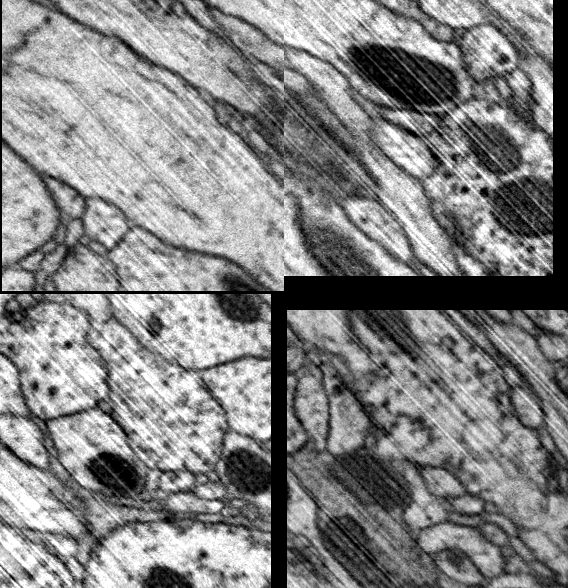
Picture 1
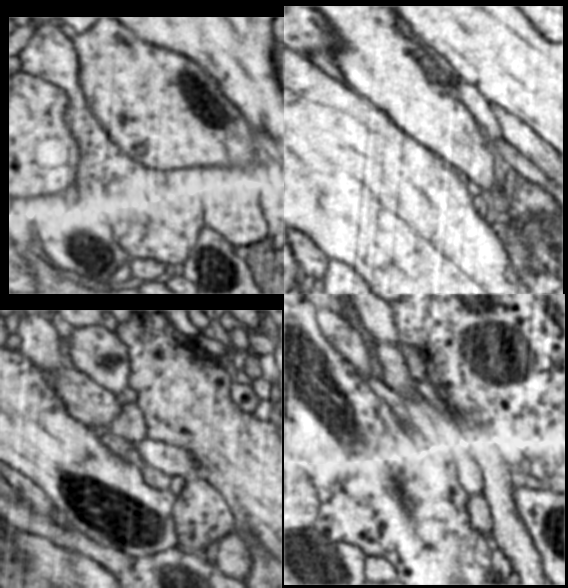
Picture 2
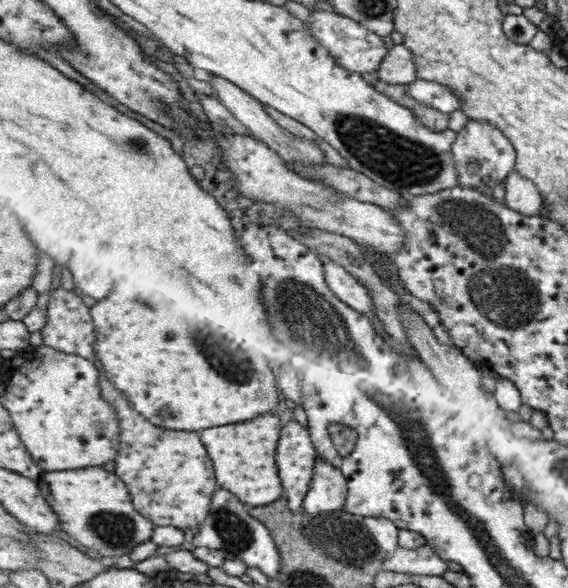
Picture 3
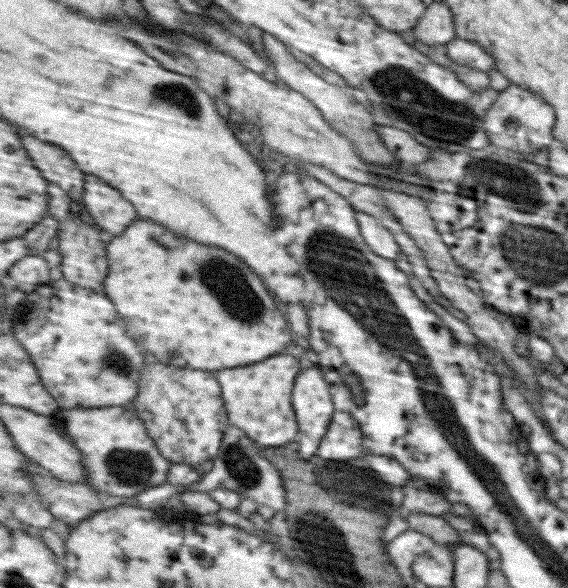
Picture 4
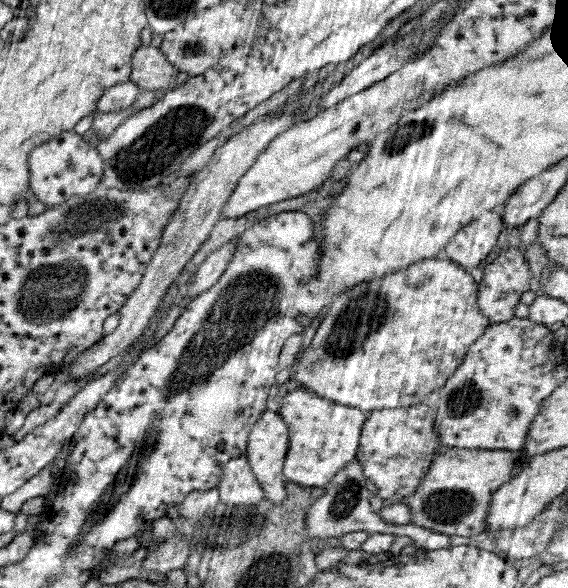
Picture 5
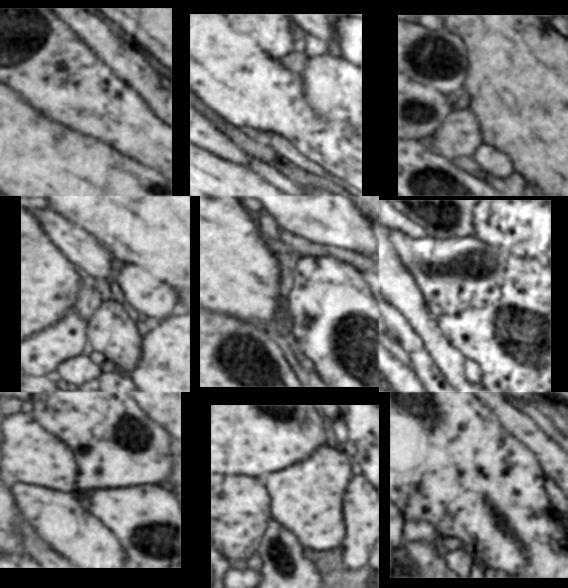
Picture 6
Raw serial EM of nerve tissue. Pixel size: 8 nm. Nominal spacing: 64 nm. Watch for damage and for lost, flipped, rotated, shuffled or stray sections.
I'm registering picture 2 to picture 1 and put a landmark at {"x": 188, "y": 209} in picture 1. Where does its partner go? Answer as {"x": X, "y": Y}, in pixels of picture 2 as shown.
{"x": 434, "y": 292}

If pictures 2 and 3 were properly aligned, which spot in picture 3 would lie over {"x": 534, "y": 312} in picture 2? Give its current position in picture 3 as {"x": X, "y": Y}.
{"x": 546, "y": 254}

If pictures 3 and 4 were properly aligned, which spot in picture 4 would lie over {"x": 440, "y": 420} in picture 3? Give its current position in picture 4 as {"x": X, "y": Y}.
{"x": 455, "y": 370}

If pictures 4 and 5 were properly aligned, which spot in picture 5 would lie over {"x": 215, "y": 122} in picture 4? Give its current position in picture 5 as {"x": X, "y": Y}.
{"x": 364, "y": 162}

